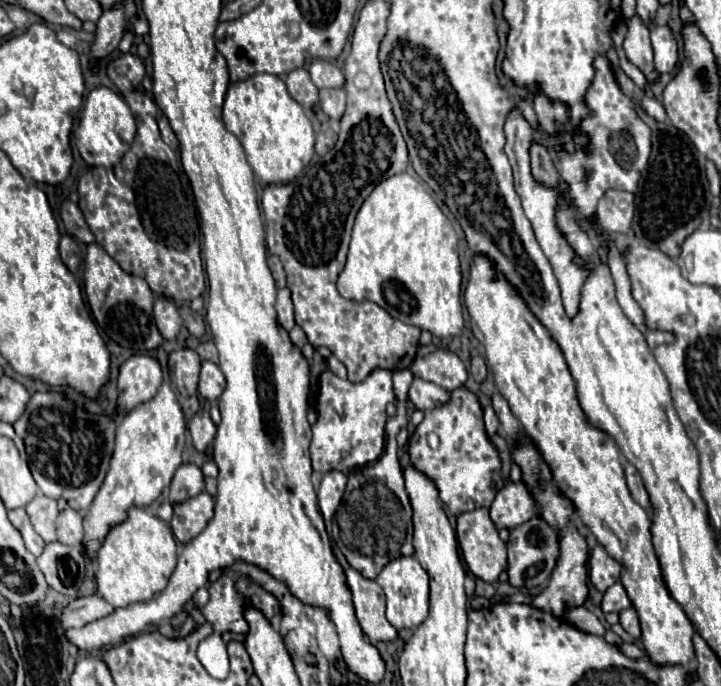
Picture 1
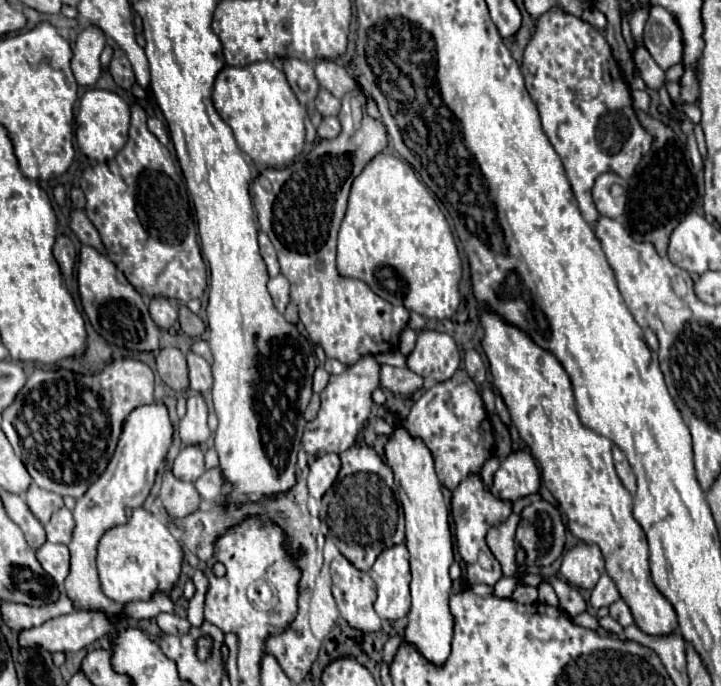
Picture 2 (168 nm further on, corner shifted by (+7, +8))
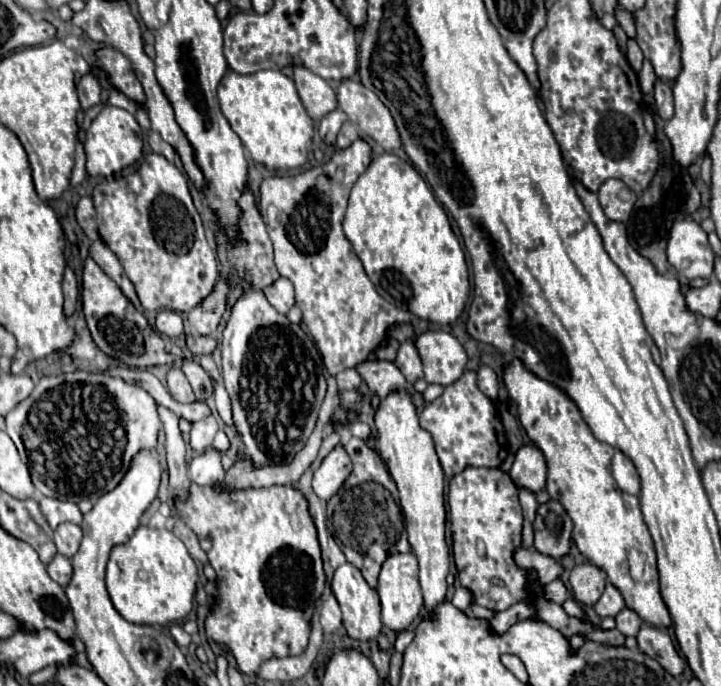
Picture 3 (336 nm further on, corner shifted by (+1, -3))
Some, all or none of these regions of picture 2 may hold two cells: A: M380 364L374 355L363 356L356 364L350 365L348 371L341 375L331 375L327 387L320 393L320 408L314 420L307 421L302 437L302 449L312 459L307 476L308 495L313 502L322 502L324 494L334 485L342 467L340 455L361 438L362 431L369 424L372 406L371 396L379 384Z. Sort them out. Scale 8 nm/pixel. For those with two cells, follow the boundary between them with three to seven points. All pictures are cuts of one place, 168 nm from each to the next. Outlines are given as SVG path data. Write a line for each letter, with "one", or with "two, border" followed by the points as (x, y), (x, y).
A: two, border (339, 455), (334, 452), (324, 452), (312, 459)

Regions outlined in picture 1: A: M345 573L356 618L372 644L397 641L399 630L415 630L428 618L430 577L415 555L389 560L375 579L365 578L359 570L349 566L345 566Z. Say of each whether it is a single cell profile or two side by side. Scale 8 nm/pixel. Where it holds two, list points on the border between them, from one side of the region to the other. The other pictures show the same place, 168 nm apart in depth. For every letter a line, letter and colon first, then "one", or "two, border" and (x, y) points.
A: two, border (375, 579), (384, 595), (385, 618), (397, 631)

